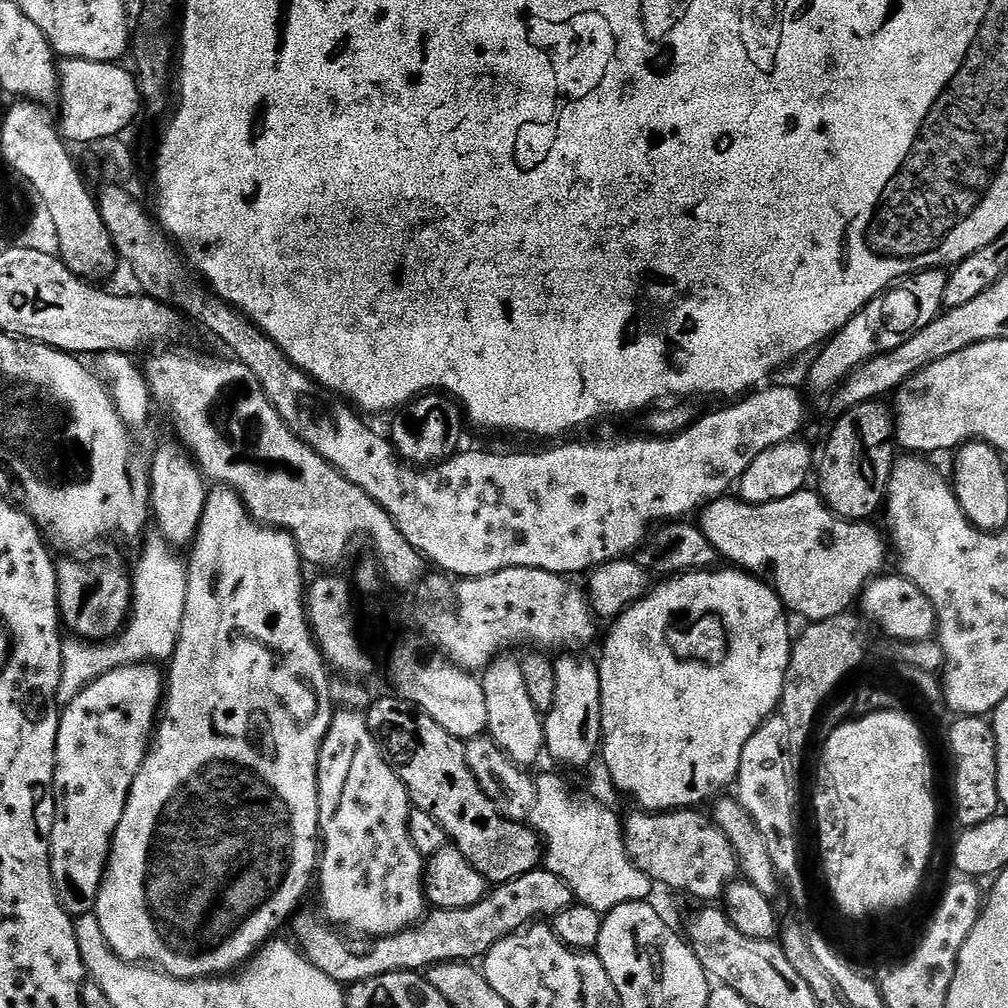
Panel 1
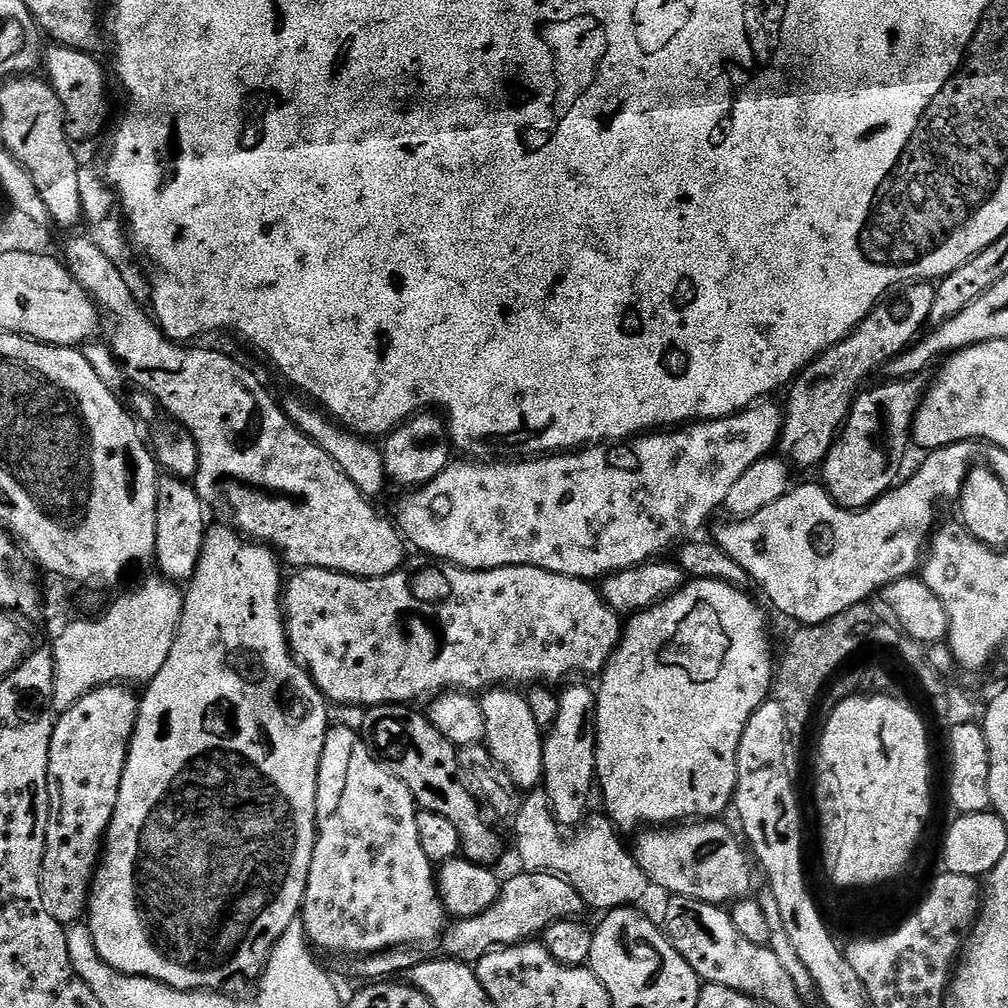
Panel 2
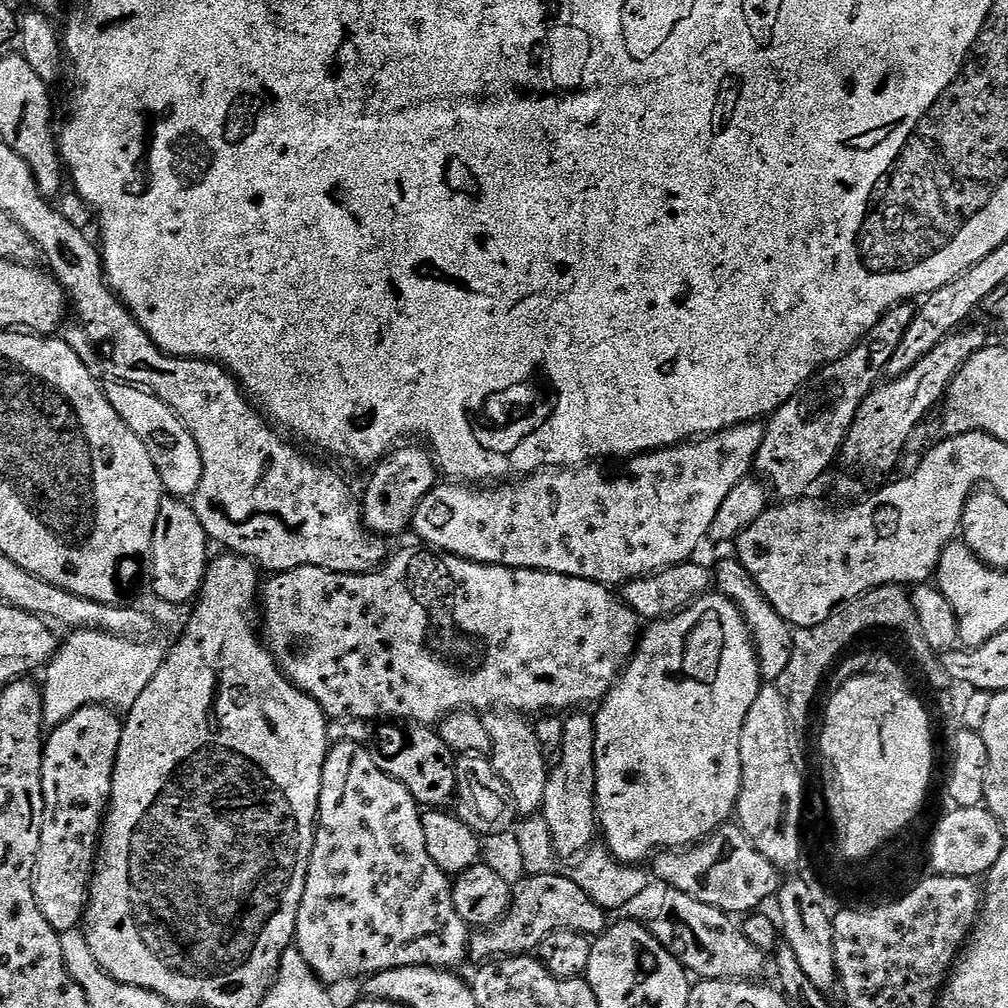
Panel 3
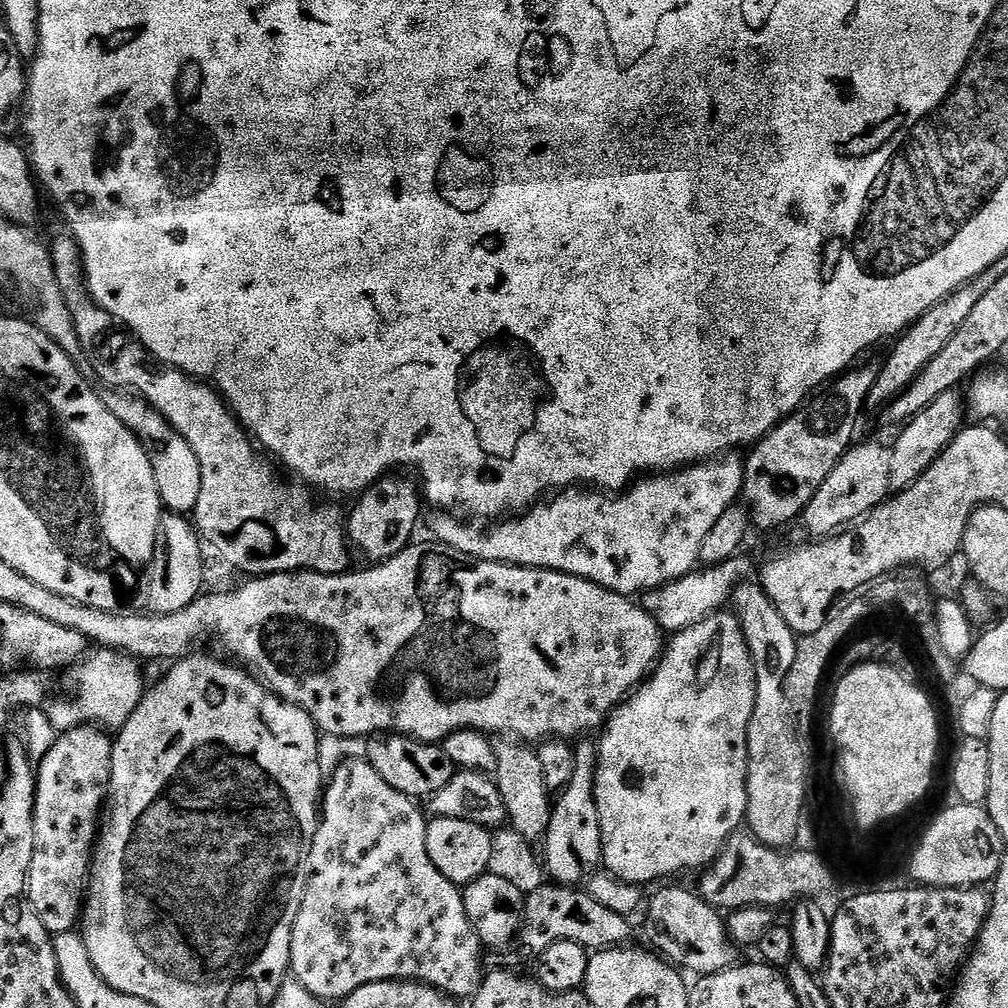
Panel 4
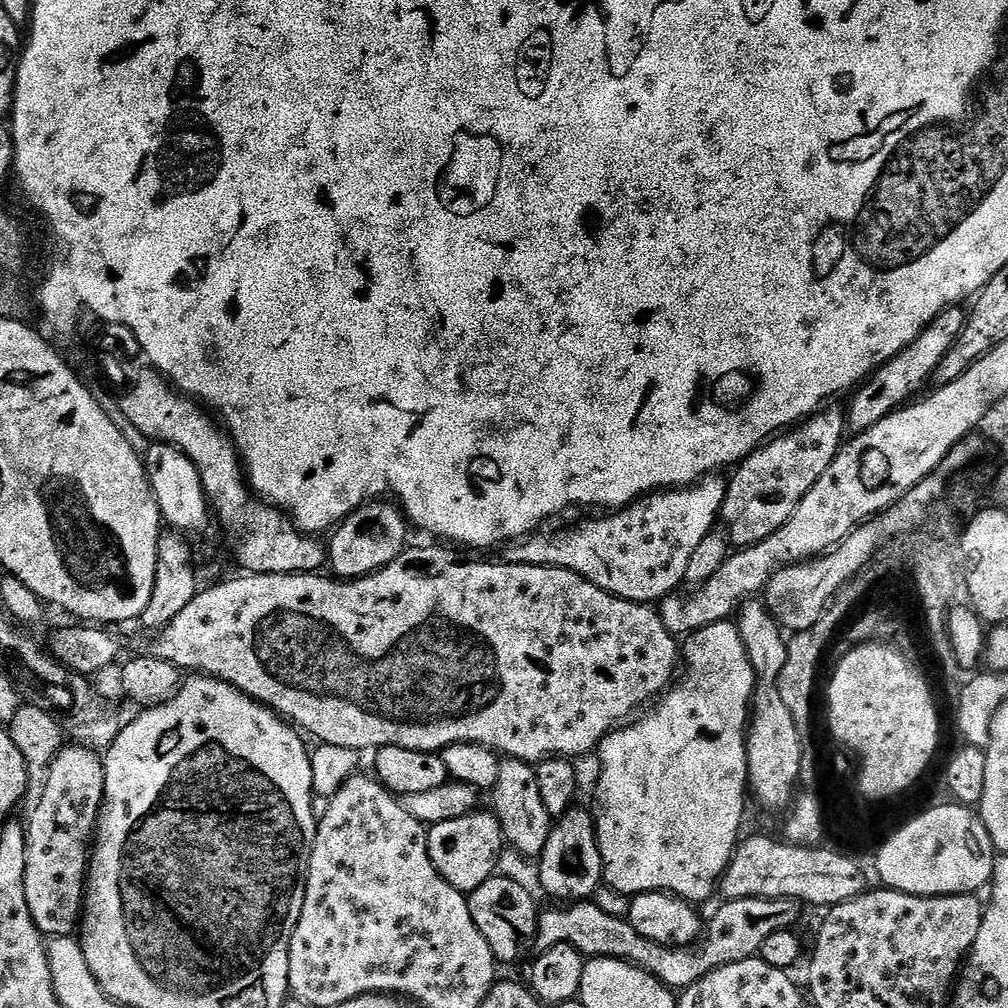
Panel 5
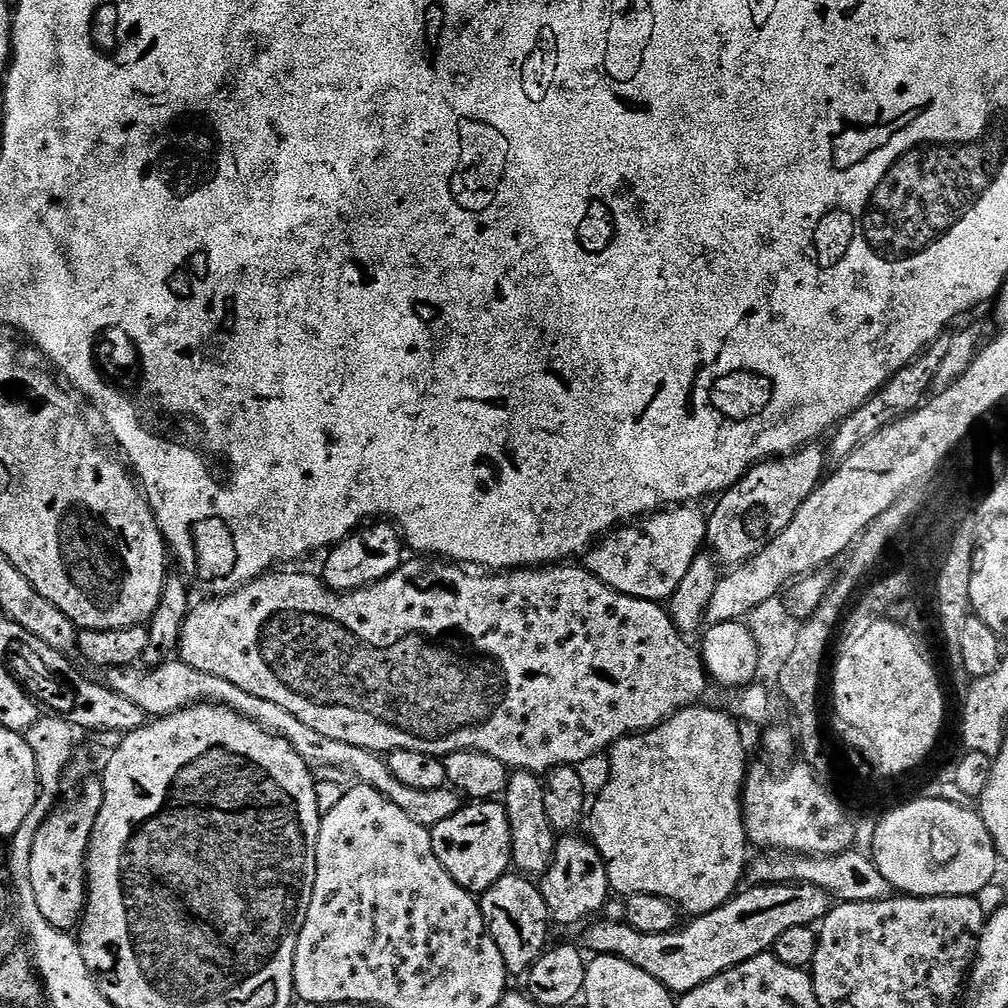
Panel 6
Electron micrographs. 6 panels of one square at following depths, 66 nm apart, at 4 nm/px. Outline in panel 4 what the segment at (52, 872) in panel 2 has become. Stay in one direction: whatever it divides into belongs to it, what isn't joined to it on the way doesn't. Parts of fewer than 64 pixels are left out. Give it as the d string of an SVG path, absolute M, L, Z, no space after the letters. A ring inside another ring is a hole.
M81 726L59 733L50 752L38 764L34 810L34 858L30 862L28 875L28 900L34 906L38 918L42 918L42 926L46 926L46 930L53 934L71 932L82 920L92 854L98 844L98 825L102 820L100 807L103 804L105 807L112 783L114 740L111 735L103 736L100 732L103 731L96 726Z

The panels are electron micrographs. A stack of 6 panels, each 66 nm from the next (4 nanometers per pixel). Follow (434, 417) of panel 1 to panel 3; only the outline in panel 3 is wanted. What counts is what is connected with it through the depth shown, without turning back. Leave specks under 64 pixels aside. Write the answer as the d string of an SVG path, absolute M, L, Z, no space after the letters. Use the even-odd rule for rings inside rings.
M408 442L393 448L371 469L372 477L364 488L364 500L362 496L362 511L364 527L375 536L393 538L404 531L407 533L422 498L426 498L426 494L430 494L430 490L438 483L438 469L431 451L427 447L419 448L416 444L419 443Z

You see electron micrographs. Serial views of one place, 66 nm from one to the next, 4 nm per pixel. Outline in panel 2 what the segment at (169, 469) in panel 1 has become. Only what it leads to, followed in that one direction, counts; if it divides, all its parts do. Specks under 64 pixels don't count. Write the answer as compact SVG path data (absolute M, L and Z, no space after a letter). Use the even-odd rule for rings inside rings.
M164 479L156 485L155 561L166 580L184 584L192 579L204 544L204 534L208 529L207 522L204 522L206 504L187 479Z

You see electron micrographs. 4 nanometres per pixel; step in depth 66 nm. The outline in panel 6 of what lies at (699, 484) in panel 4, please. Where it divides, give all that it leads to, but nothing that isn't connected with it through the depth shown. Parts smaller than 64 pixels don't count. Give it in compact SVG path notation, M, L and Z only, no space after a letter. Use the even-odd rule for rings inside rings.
M692 504L665 508L615 529L588 549L588 571L606 586L627 596L657 602L671 600L674 590L678 590L678 582L690 570L690 562L701 555L708 538L708 517L696 508L699 507Z

